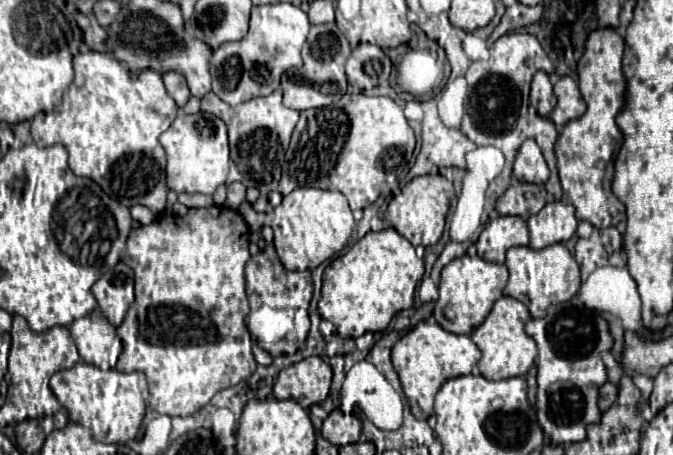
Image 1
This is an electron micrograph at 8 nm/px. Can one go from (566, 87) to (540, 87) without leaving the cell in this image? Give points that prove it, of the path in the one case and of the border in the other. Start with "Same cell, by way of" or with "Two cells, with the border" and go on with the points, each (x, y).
Two cells, with the border (548, 117), (551, 115), (551, 112), (555, 109), (555, 106), (557, 105), (557, 95), (555, 94), (554, 86)

